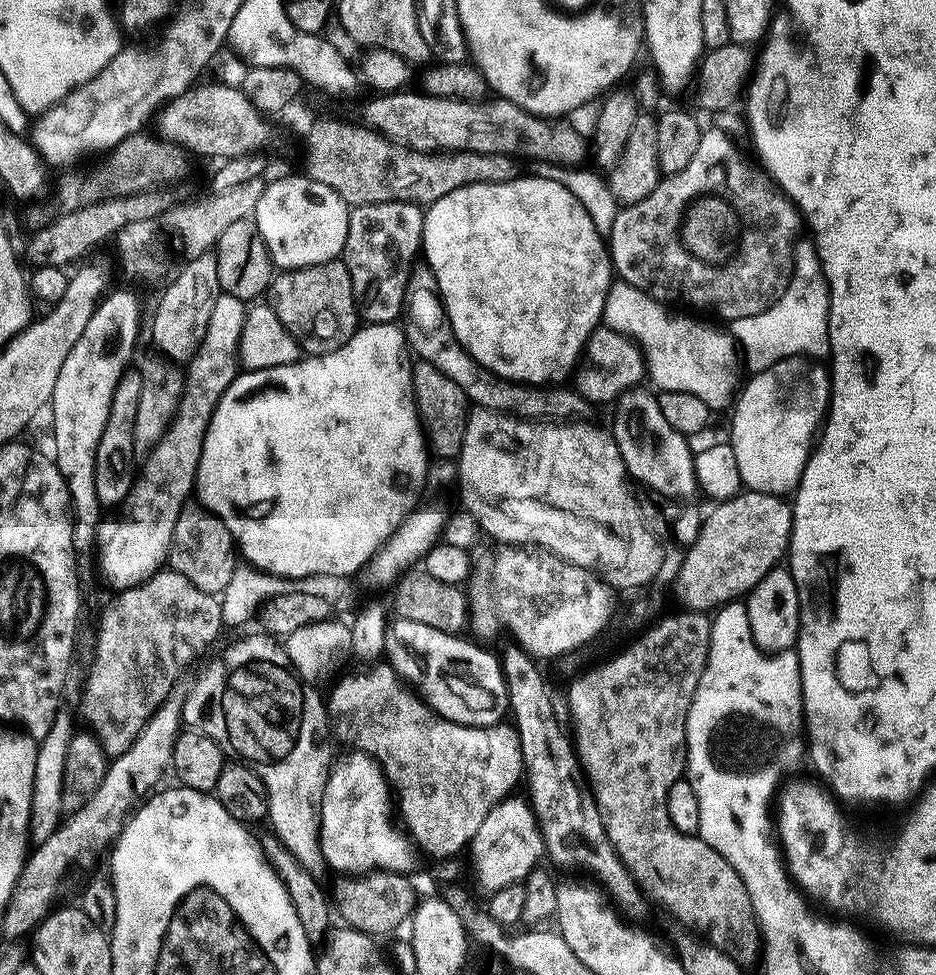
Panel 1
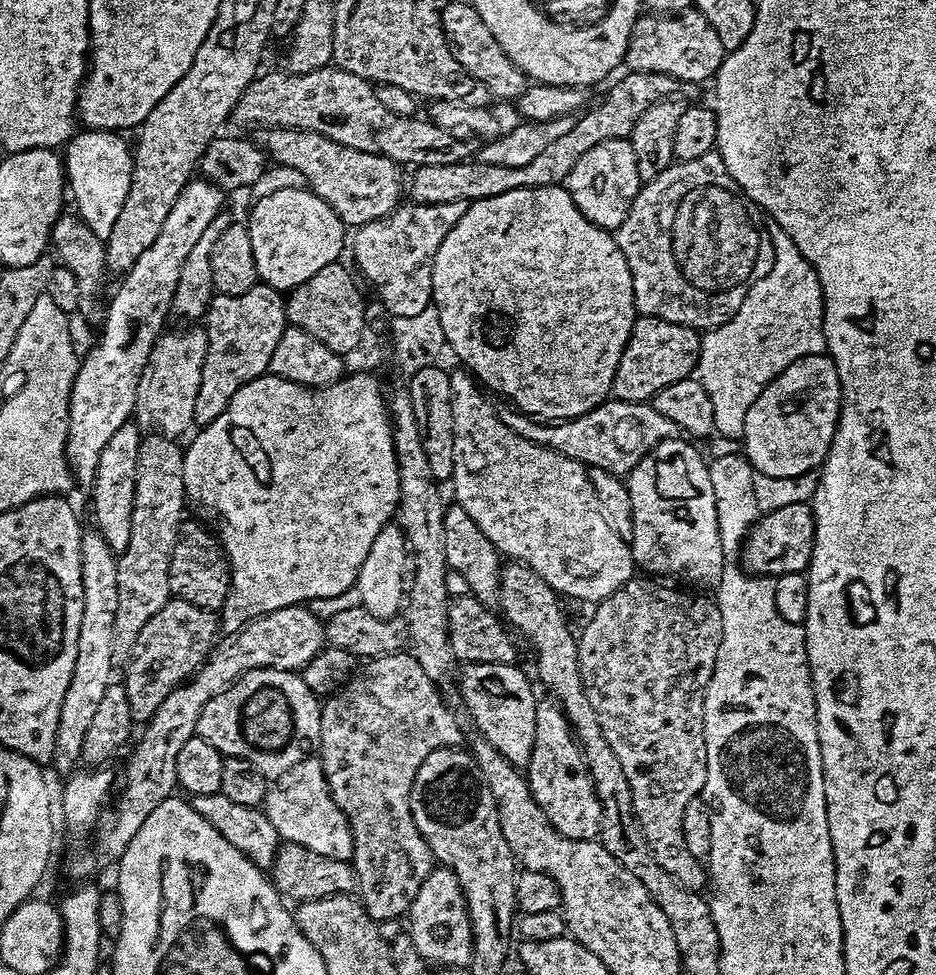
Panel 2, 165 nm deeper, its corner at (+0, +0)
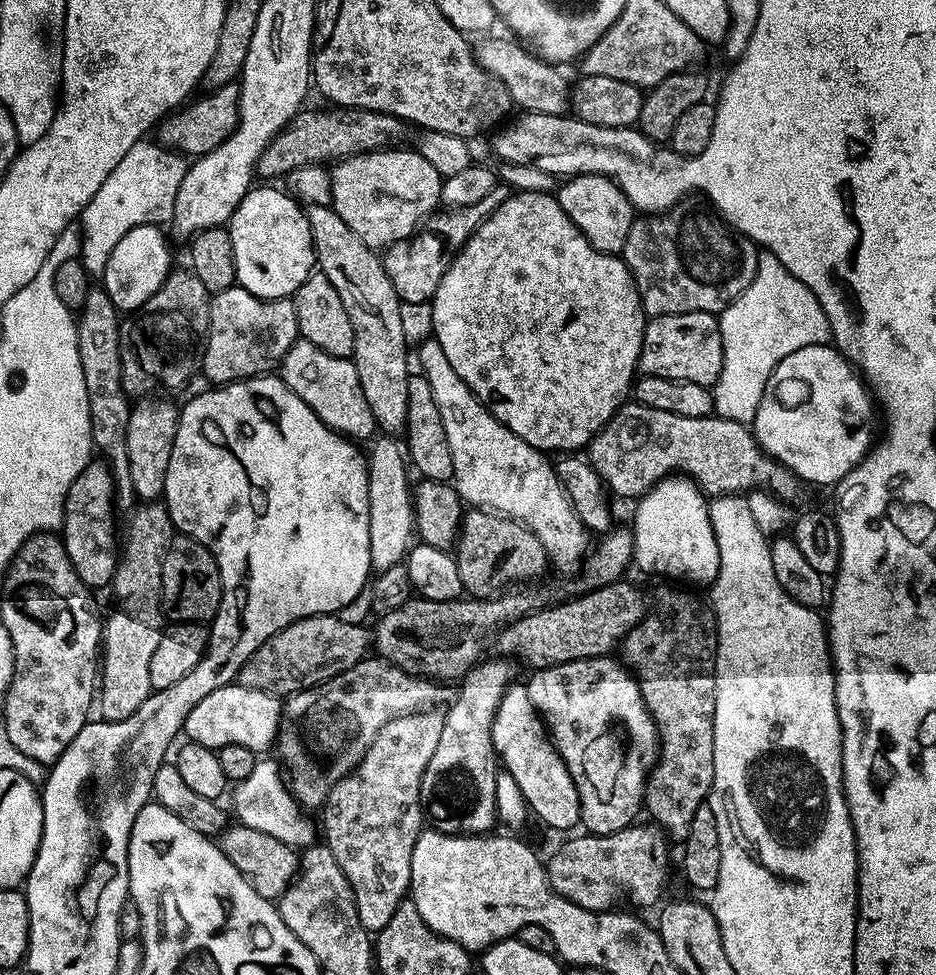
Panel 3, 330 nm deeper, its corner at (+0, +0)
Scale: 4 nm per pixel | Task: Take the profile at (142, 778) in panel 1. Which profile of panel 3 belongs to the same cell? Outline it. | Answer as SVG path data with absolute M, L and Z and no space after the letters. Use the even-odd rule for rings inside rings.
M339 615L311 616L286 626L274 634L242 666L238 683L247 688L269 692L277 698L287 698L294 692L318 686L338 673L350 670L370 652L370 632L360 624L340 620Z

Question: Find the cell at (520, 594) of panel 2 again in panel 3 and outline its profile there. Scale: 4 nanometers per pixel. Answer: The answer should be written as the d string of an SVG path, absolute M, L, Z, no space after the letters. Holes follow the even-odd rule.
M465 511L464 519L460 522L460 533L456 535L455 552L454 567L458 570L458 578L462 578L464 592L472 598L487 598L509 586L539 581L543 577L540 575L550 568L546 550L542 546L542 542L538 542L535 534L523 524L519 524L517 520L510 520L507 516L497 516L495 512Z

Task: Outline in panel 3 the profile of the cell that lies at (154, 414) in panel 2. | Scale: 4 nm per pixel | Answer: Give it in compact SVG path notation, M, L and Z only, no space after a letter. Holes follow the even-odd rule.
M144 398L133 407L130 426L126 429L126 454L130 458L130 482L134 482L137 497L144 502L156 502L163 497L166 466L170 466L170 450L174 434L178 434L180 408L164 398Z

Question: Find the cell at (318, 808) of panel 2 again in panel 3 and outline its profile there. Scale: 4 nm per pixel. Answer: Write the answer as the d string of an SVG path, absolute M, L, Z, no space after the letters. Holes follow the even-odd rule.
M268 758L257 759L254 770L250 770L250 778L235 785L236 793L232 796L232 804L236 807L235 819L250 830L262 830L262 834L270 834L270 838L278 838L278 842L291 844L293 849L303 849L317 839L317 829L316 832L312 829L311 822L304 817L307 815L292 799L279 763L272 758L264 759Z

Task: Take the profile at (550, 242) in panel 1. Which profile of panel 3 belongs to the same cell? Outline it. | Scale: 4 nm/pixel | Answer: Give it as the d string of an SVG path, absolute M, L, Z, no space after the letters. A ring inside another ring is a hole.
M524 191L509 195L508 200L502 202L502 206L498 206L498 210L494 210L494 214L490 214L490 218L482 222L482 226L478 226L476 233L453 256L446 274L442 274L442 282L438 282L438 290L432 295L431 308L431 335L438 342L438 346L442 346L446 359L450 361L450 366L454 366L458 378L466 382L468 389L487 406L488 413L495 420L518 434L522 442L539 448L545 454L576 454L587 449L589 442L604 429L633 391L634 381L638 376L646 313L640 304L640 295L636 283L632 280L632 272L619 255L596 252L582 234L582 230L578 230L578 226L570 222L566 210L562 210L555 195Z

